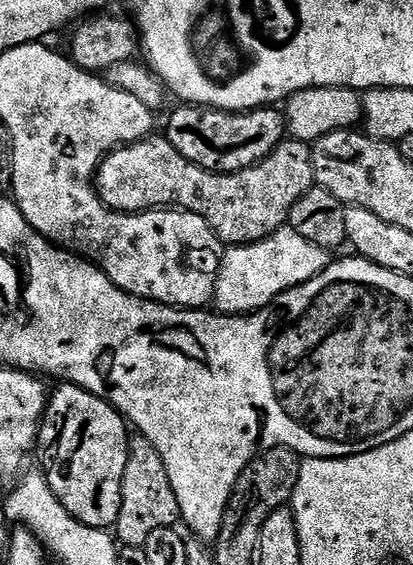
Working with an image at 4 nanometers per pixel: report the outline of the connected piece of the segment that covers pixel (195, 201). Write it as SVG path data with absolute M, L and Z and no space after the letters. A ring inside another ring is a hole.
M149 135L132 145L122 145L100 162L94 182L96 191L104 204L115 213L146 213L149 209L175 207L206 219L214 235L225 246L253 245L254 242L266 239L279 229L285 228L294 203L298 203L298 199L302 199L302 195L306 195L316 185L312 145L307 141L285 139L273 153L266 155L266 159L249 169L237 173L215 173L190 163L190 159L174 151L167 136L156 136Z

